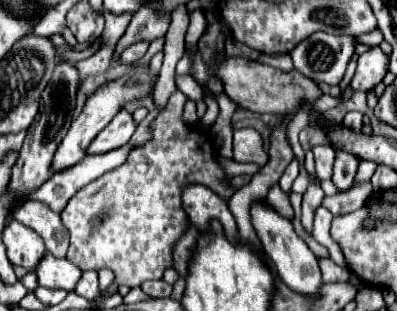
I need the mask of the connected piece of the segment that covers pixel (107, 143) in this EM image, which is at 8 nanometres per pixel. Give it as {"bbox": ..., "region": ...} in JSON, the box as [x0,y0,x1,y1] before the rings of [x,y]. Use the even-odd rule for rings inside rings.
{"bbox":[87,109,135,155],"region":[[[121,109],[111,119],[111,123],[95,137],[95,141],[91,141],[91,145],[87,147],[87,155],[107,153],[107,151],[113,151],[113,149],[125,145],[131,139],[133,131],[135,131],[135,121],[133,121],[131,113]]]}

